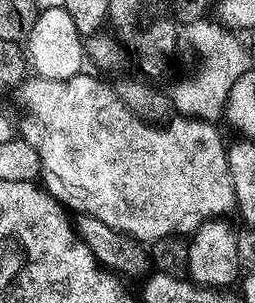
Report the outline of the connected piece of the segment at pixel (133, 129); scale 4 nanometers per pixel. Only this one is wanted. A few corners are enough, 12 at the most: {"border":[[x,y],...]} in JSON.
{"border":[[89,72],[17,87],[67,211],[143,244],[235,209],[215,123]]}

